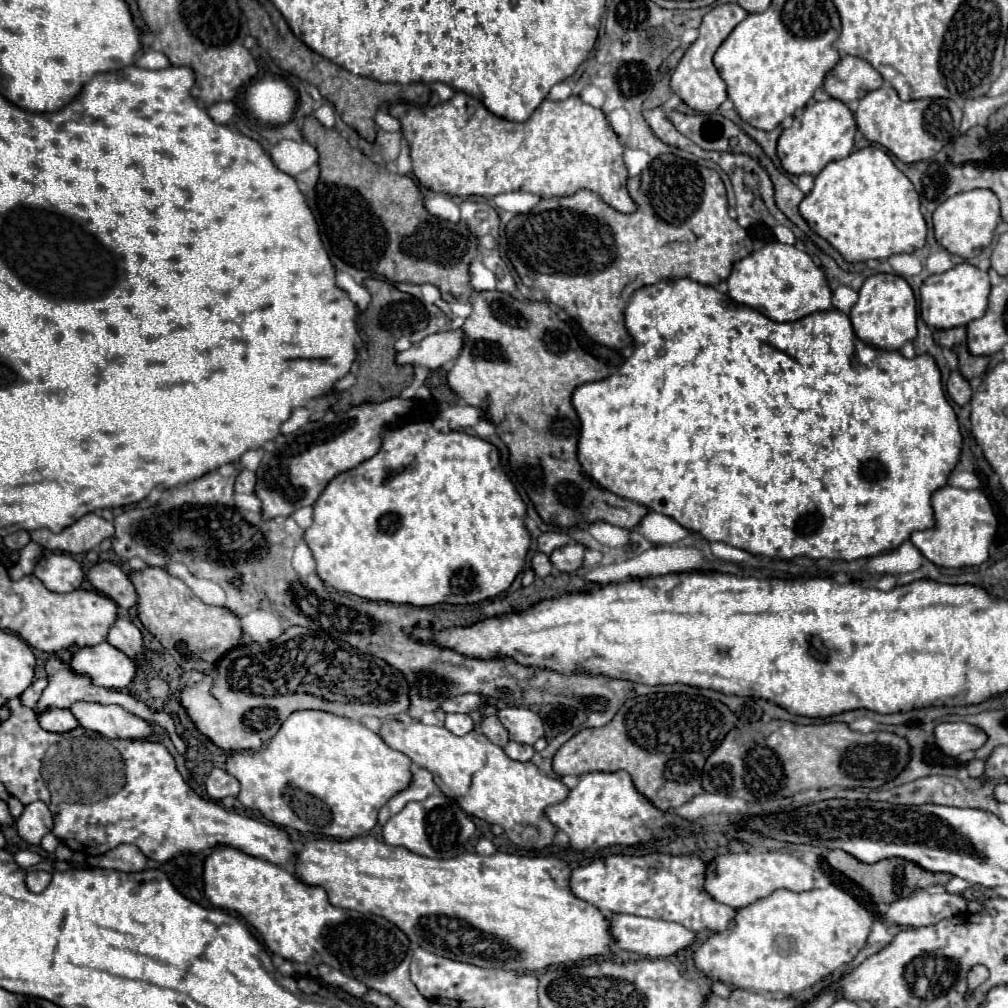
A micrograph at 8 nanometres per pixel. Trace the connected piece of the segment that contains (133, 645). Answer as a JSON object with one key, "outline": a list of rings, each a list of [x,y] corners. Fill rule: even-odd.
{"outline":[[[117,616],[115,624],[107,632],[107,642],[131,658],[143,658],[143,638],[139,628],[125,616]]]}

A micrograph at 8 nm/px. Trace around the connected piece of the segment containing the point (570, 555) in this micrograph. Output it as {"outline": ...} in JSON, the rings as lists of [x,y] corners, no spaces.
{"outline":[[[571,544],[571,546],[563,546],[563,548],[555,550],[549,558],[551,558],[551,564],[557,570],[561,570],[561,572],[577,572],[581,568],[583,554],[585,554],[585,546]]]}

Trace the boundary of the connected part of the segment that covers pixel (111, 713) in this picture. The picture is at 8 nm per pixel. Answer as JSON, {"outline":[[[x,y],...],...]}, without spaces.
{"outline":[[[75,702],[71,704],[71,714],[77,718],[79,726],[95,730],[107,738],[147,738],[153,730],[151,726],[123,710],[121,706],[103,706],[99,702]]]}

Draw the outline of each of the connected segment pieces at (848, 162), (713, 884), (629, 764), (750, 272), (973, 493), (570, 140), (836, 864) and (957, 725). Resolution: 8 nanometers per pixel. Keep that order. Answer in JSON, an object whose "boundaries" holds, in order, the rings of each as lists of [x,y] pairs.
{"boundaries":[[[[869,146],[853,152],[843,160],[829,162],[815,176],[815,186],[799,204],[799,212],[811,230],[825,238],[835,250],[839,250],[847,262],[887,260],[893,254],[911,254],[925,246],[927,224],[919,210],[919,194],[915,192],[911,180],[895,168],[891,158],[881,148]]],[[[761,852],[761,854],[723,854],[717,856],[705,874],[705,892],[721,904],[731,908],[743,908],[759,898],[769,896],[773,890],[787,888],[793,892],[805,892],[813,888],[813,868],[799,858],[785,852]]],[[[653,692],[647,696],[635,696],[627,700],[615,718],[601,728],[585,728],[567,740],[553,756],[553,772],[557,776],[573,774],[581,776],[587,772],[617,772],[625,770],[631,774],[637,792],[641,792],[655,808],[669,810],[685,804],[693,796],[701,794],[701,770],[707,756],[721,744],[725,734],[737,724],[737,716],[719,700],[709,700],[701,694],[685,692]]],[[[769,242],[761,250],[755,250],[749,256],[735,262],[731,268],[731,274],[727,278],[727,294],[733,302],[751,306],[753,310],[759,310],[759,314],[767,314],[767,318],[771,318],[775,322],[793,322],[807,314],[833,308],[831,290],[827,286],[823,270],[813,264],[813,260],[807,252],[803,252],[795,246],[789,246],[789,244],[781,244],[781,242]]],[[[943,486],[933,492],[931,506],[935,512],[935,526],[929,530],[913,532],[909,538],[913,546],[935,566],[961,568],[983,564],[989,558],[989,544],[997,530],[997,518],[987,496],[981,490]]],[[[455,92],[451,100],[447,100],[443,104],[437,104],[437,106],[427,105],[424,108],[409,106],[407,110],[407,104],[393,104],[393,106],[389,106],[389,114],[395,116],[401,122],[401,134],[409,144],[409,156],[411,156],[411,162],[413,162],[415,178],[419,180],[419,184],[427,186],[433,192],[443,192],[443,194],[449,194],[449,196],[497,196],[497,194],[503,194],[503,192],[529,192],[529,194],[537,194],[537,196],[571,196],[577,190],[585,188],[585,190],[591,190],[591,192],[599,194],[603,198],[603,202],[607,202],[611,208],[615,208],[619,212],[633,212],[637,208],[635,202],[631,200],[631,196],[627,194],[627,188],[625,188],[625,182],[627,182],[629,174],[627,174],[627,168],[623,164],[623,144],[621,144],[619,136],[615,136],[611,132],[605,114],[599,108],[593,108],[593,106],[585,104],[579,96],[569,96],[567,100],[561,100],[561,102],[543,100],[541,106],[533,112],[533,116],[527,122],[503,120],[503,118],[491,114],[479,100],[475,100],[473,96],[469,96],[465,92]]],[[[831,850],[827,854],[827,864],[841,872],[843,876],[851,878],[855,884],[859,884],[871,898],[875,904],[891,904],[903,896],[909,896],[909,892],[915,892],[919,888],[929,888],[929,886],[945,886],[949,880],[951,880],[951,874],[935,874],[935,872],[927,872],[927,870],[921,870],[919,866],[907,862],[907,860],[901,860],[901,858],[889,858],[889,860],[881,860],[877,864],[863,864],[859,860],[855,860],[853,856],[849,856],[847,852],[843,850]]],[[[941,722],[933,728],[933,738],[947,756],[959,756],[961,752],[977,750],[987,740],[981,730],[965,722]]]]}

